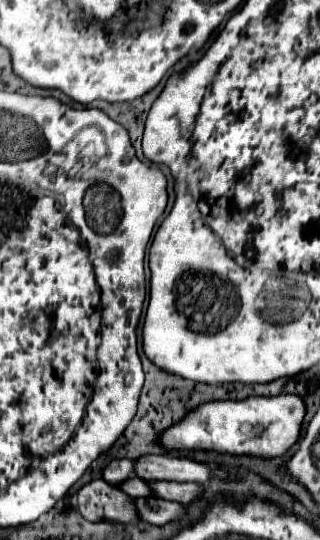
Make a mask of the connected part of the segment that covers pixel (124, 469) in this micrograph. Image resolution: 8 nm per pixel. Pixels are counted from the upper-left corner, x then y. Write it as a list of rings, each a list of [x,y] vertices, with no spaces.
[[[112,460],[104,468],[104,480],[108,484],[120,484],[122,480],[126,480],[126,478],[132,476],[132,468],[134,468],[132,460]]]

